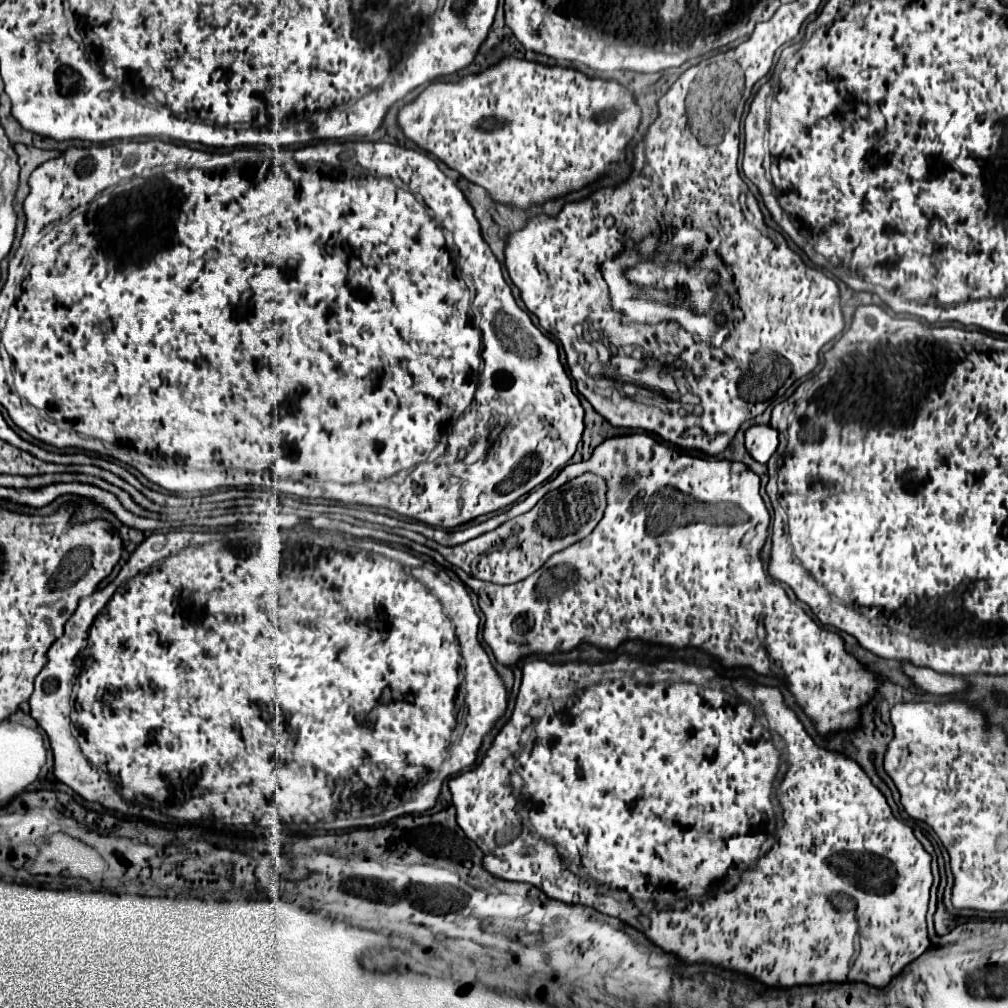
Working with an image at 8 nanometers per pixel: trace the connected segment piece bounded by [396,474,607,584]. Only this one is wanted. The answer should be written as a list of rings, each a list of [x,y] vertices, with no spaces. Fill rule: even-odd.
[[[583,474],[569,482],[569,498],[565,490],[553,490],[543,496],[529,512],[459,546],[441,546],[419,533],[403,528],[397,528],[396,534],[441,552],[453,566],[465,570],[473,578],[495,584],[515,584],[537,572],[555,552],[569,548],[593,532],[605,510],[605,492],[607,486],[603,478],[595,474]]]

